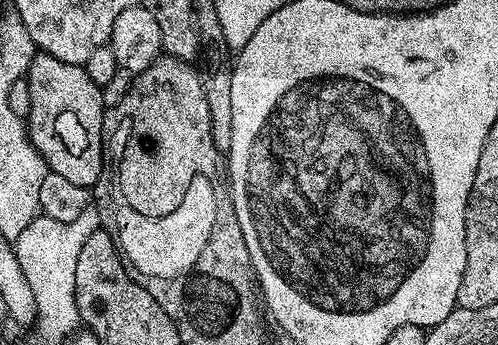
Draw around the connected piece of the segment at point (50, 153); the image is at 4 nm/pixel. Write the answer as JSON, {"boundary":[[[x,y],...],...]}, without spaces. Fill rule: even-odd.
{"boundary":[[[42,51],[31,60],[25,77],[29,90],[29,110],[25,123],[31,144],[39,151],[50,171],[69,178],[69,181],[79,187],[90,189],[98,181],[103,164],[105,103],[103,104],[103,96],[99,93],[102,92],[100,85],[95,84],[93,78],[89,78],[86,67],[63,62],[61,58],[55,58]]]}

